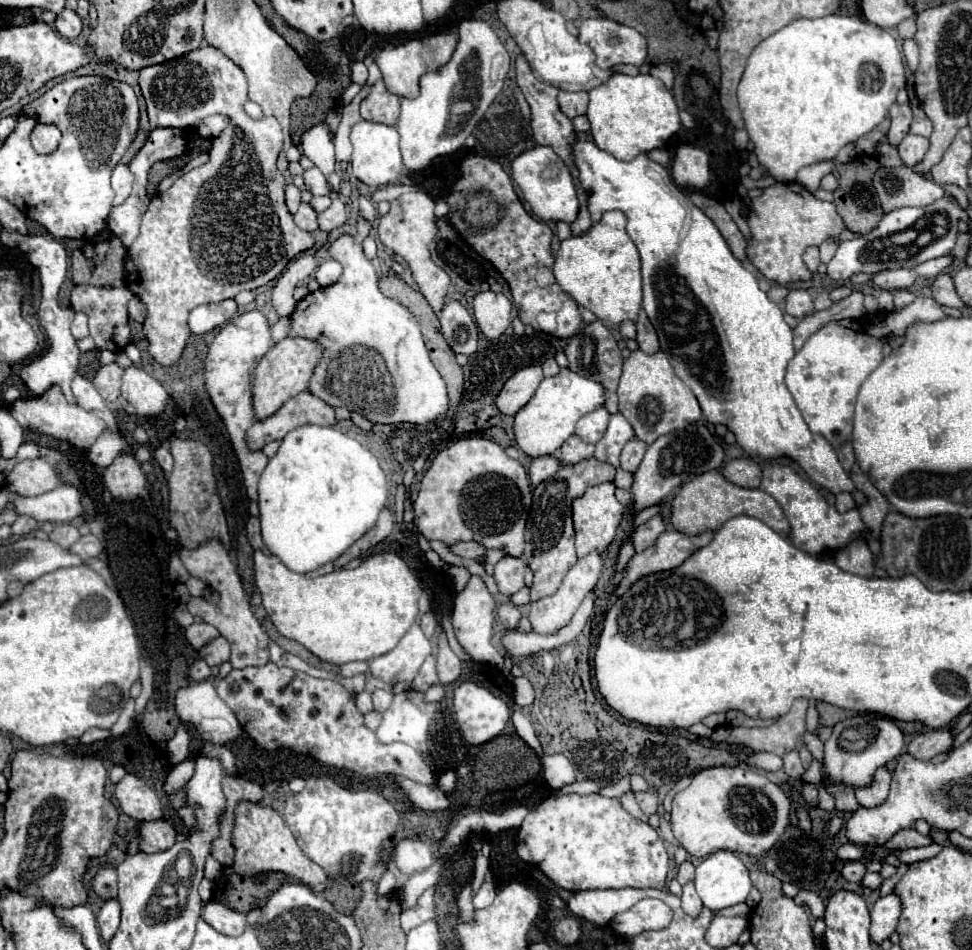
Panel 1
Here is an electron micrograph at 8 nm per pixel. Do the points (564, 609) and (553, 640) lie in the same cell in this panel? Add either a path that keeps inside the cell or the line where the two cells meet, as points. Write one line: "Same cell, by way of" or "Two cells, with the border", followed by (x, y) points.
Two cells, with the border (532, 632), (547, 635), (556, 633), (556, 631), (565, 627), (572, 620), (572, 617), (576, 614), (576, 611), (580, 608), (587, 595), (593, 591)

